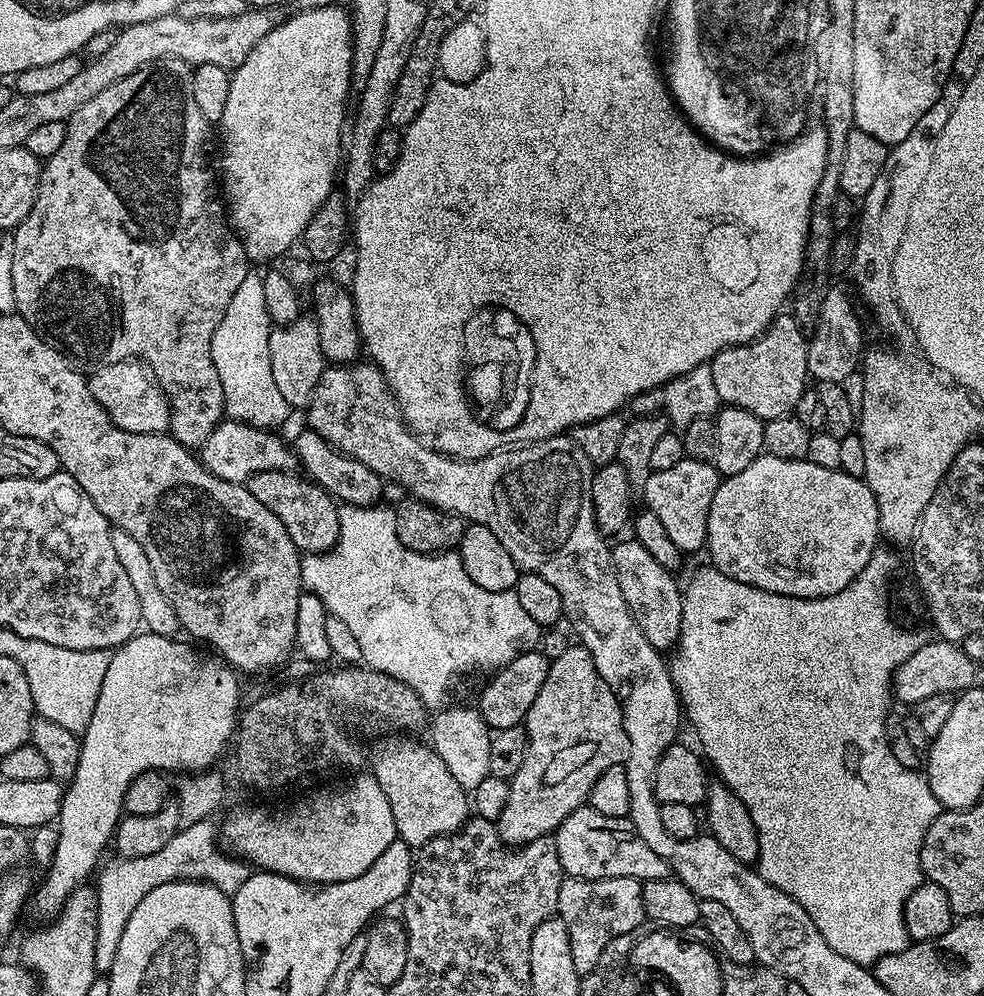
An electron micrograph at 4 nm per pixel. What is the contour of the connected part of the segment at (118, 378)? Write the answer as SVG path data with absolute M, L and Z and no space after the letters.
M123 360L113 364L101 364L93 372L96 373L87 377L90 394L94 394L102 410L106 410L106 414L118 427L134 434L164 434L169 431L168 400L143 363Z

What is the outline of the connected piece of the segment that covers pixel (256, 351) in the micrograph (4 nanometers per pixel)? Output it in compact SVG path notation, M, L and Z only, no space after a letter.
M249 270L246 278L242 278L242 286L238 286L234 298L230 298L230 306L226 306L226 314L222 314L222 322L218 322L218 330L214 330L214 338L210 342L210 354L214 358L214 370L218 370L218 382L222 382L224 395L224 415L229 420L237 420L255 428L279 429L279 424L288 420L290 406L286 398L274 386L274 370L270 370L270 334L274 327L266 310L266 297L262 291L263 275L256 270Z

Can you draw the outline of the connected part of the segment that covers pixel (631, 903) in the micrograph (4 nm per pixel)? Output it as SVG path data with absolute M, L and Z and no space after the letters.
M570 876L560 883L558 890L558 918L570 934L570 954L574 957L574 970L585 976L594 966L606 946L616 936L635 933L646 917L642 906L642 883L634 878L602 878L584 880Z

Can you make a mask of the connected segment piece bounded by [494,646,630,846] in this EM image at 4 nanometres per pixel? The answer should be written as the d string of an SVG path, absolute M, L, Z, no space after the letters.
M569 646L564 654L549 663L546 682L542 682L542 690L538 690L538 698L534 698L534 706L530 706L522 727L528 734L526 759L510 782L506 807L494 821L500 840L509 846L528 844L540 836L551 837L571 812L589 803L594 782L598 782L610 766L623 764L630 754L630 738L624 729L620 700L610 686L606 686L590 654L582 646Z

